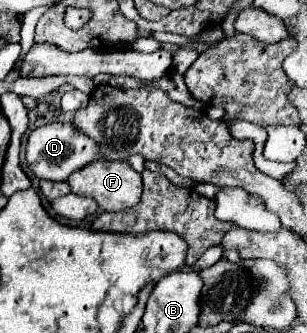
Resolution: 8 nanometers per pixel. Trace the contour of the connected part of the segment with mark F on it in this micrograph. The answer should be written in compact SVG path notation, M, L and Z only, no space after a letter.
M109 160L93 162L93 164L73 172L67 182L69 182L73 194L97 200L99 208L105 212L117 212L117 210L125 210L129 206L135 206L141 198L141 192L143 192L141 174L133 172L131 166L125 162L109 162Z

